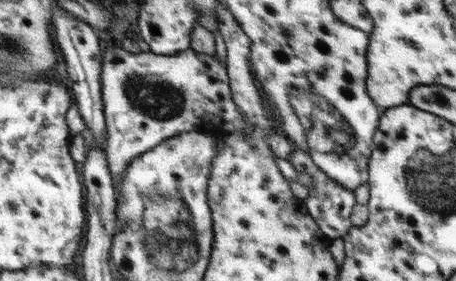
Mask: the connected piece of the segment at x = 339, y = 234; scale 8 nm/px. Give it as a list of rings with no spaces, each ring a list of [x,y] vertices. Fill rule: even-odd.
[[[293,151],[290,162],[297,171],[308,173],[315,178],[315,190],[309,193],[304,203],[308,206],[309,213],[320,224],[321,229],[333,239],[343,238],[348,235],[354,227],[351,224],[351,215],[353,215],[353,207],[358,204],[354,191],[349,191],[341,187],[335,180],[332,180],[325,171],[319,169],[314,163],[314,159],[310,152]]]

